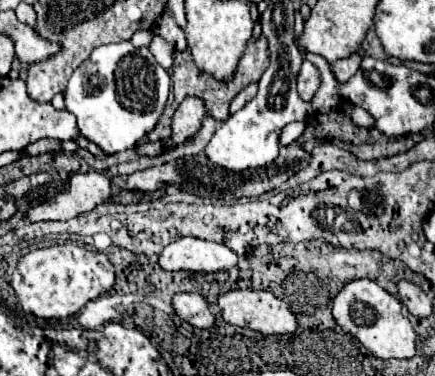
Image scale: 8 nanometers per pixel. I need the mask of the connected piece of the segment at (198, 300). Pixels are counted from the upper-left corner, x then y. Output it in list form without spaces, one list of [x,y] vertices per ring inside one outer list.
[[[176,294],[172,300],[174,312],[180,320],[196,326],[196,328],[210,328],[214,324],[214,316],[208,310],[208,302],[200,294]]]

